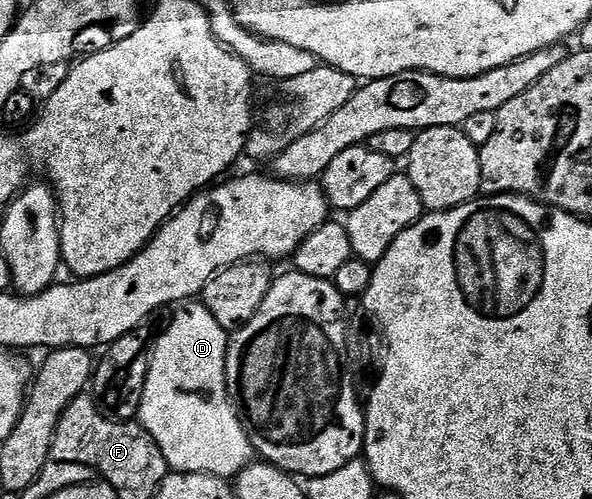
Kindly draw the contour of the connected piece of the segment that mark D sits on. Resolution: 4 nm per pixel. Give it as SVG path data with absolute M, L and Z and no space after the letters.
M194 301L177 308L170 325L157 336L156 347L149 360L146 385L138 414L139 424L158 443L171 472L208 473L224 480L235 478L253 464L256 452L241 423L235 402L228 392L225 363L228 361L228 331L214 319L203 303Z

